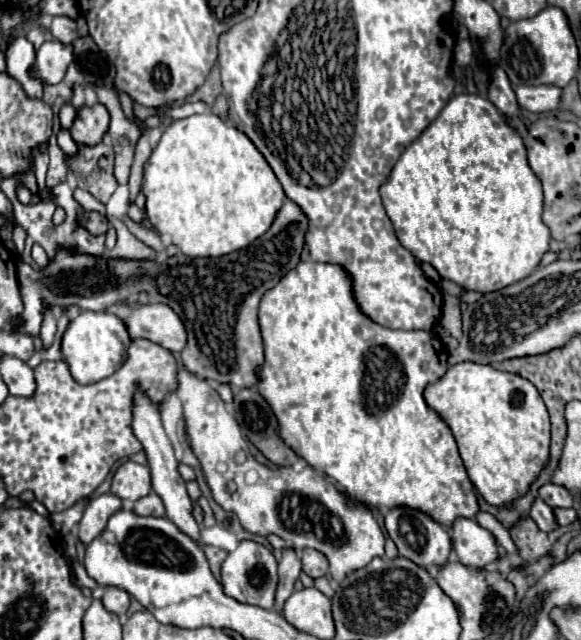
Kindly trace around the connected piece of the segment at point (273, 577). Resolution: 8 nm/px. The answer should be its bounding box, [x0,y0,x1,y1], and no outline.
[220,540,278,610]

